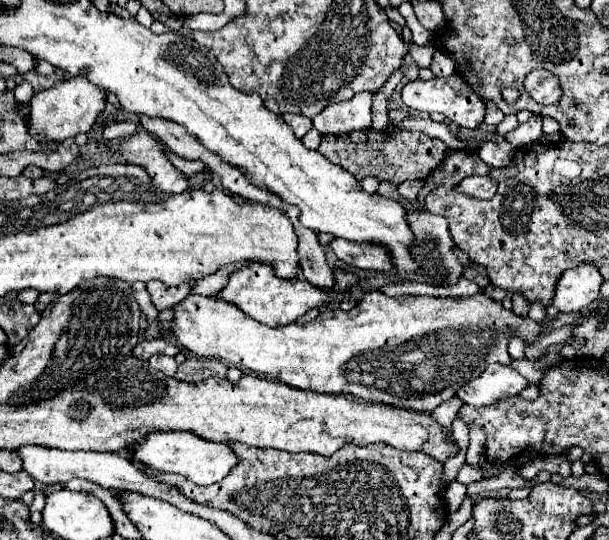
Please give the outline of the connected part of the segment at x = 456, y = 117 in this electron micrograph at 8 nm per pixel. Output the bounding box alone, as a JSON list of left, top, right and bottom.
[402,73,484,129]

